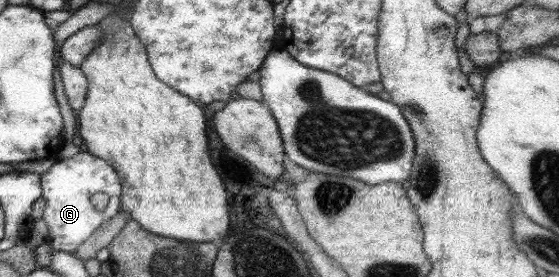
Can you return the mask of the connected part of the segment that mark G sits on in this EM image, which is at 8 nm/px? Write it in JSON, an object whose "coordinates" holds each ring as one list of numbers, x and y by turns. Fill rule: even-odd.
{"coordinates":[[78,152,69,159,55,161,40,175,41,197,45,206,41,220,47,225,47,236,44,243,59,251,70,254,81,242,89,238,105,221,109,221,120,209,120,183,115,170,93,155],[105,193,108,197,103,212,93,208,91,195]]}

